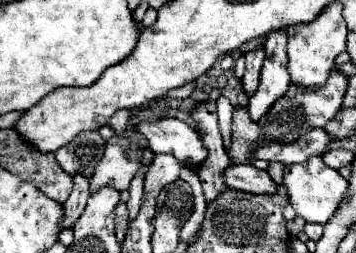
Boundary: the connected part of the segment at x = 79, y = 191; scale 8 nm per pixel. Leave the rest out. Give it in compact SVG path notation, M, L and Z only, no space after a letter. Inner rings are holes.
M81 173L73 175L73 183L75 183L75 187L63 205L65 207L63 227L73 227L73 223L79 219L79 215L83 213L83 209L87 205L87 199L89 199L89 181Z

